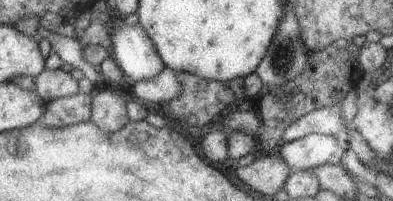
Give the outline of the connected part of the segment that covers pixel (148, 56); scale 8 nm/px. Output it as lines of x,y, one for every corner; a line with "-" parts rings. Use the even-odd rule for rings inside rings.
120,18
110,23
110,56
123,73
123,82
153,80
164,64
139,23
127,26

